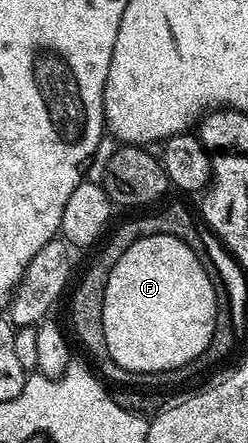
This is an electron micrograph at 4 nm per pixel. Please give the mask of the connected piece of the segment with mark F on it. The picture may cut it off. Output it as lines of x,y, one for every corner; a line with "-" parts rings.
150,235
138,239
122,251
122,259
114,263
106,283
102,307
102,323
106,335
107,356
126,371
150,373
169,371
190,363
206,351
216,326
216,296
210,275
202,267
198,255
174,235

